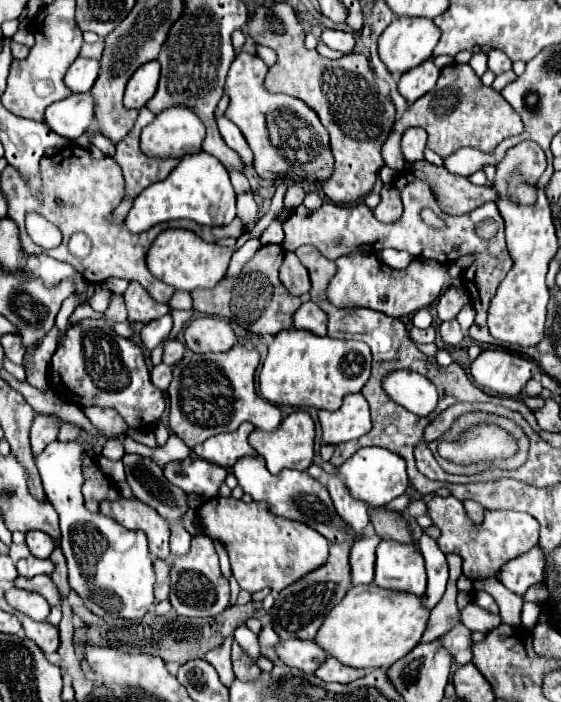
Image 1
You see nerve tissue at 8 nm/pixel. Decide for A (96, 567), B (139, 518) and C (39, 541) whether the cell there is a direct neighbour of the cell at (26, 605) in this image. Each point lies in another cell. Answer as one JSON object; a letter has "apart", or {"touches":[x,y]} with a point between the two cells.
{"A":"apart","B":"apart","C":"apart"}

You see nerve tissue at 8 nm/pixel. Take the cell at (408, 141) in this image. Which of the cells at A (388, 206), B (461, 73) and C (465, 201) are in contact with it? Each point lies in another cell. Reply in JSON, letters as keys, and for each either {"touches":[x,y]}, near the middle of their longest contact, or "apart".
{"A":"apart","B":{"touches":[403,134]},"C":{"touches":[416,161]}}

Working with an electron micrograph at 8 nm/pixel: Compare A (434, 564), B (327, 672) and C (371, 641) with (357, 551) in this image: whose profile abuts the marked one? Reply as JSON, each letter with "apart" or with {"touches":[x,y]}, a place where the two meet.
{"A":"apart","B":"apart","C":{"touches":[361,584]}}

